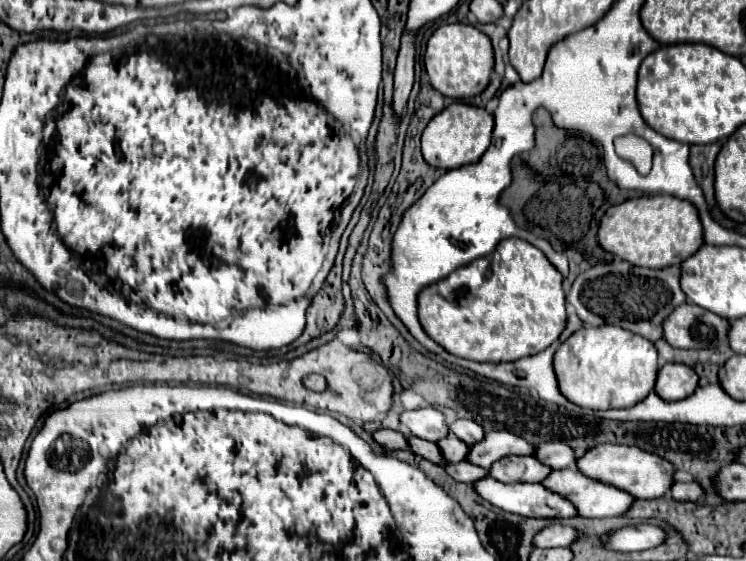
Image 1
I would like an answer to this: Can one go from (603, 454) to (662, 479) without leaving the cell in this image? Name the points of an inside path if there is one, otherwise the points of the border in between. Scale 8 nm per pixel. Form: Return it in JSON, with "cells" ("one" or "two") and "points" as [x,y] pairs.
{"cells":"one","points":[[632,465]]}

